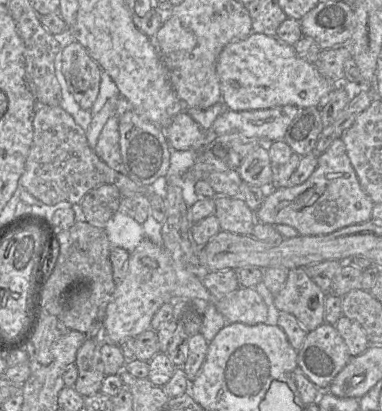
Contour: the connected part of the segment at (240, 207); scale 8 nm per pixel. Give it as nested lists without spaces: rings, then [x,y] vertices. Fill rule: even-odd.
[[[217,195],[214,198],[215,212],[220,229],[240,235],[251,235],[256,214],[241,198]]]

